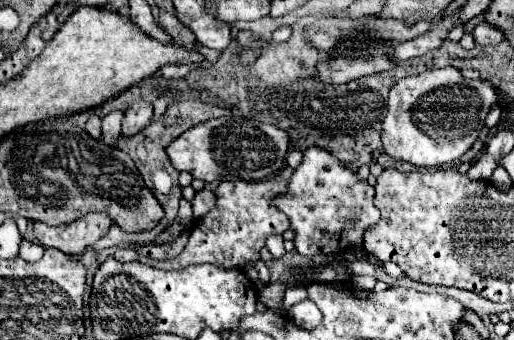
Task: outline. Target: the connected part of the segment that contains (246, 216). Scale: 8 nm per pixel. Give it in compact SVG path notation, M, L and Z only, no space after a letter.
M266 179L266 181L222 181L218 189L214 191L218 201L216 207L204 215L198 225L190 231L188 245L184 251L168 261L154 261L148 257L138 257L134 249L117 249L113 257L120 262L139 261L148 263L156 269L164 271L174 271L174 269L184 269L188 265L196 263L214 263L214 265L224 265L228 267L244 267L248 261L260 257L260 249L264 247L264 241L272 233L284 233L290 223L288 217L278 211L274 205L270 205L270 199L286 189L286 181L282 179Z

